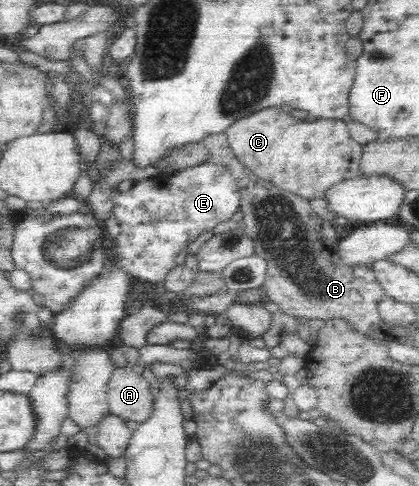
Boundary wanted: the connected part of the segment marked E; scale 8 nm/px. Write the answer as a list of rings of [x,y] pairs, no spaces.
[[[210,159],[169,175],[141,179],[128,191],[122,192],[116,187],[111,191],[111,200],[113,217],[120,225],[115,246],[122,268],[126,269],[130,276],[141,279],[142,282],[164,285],[168,273],[174,268],[177,255],[186,249],[189,243],[196,241],[202,233],[212,231],[216,225],[238,218],[241,197],[233,175],[221,162]]]

